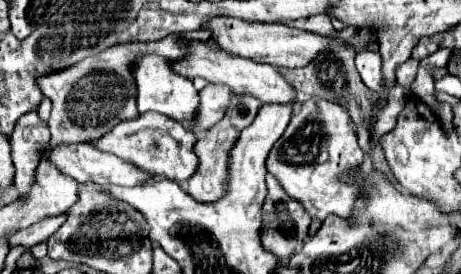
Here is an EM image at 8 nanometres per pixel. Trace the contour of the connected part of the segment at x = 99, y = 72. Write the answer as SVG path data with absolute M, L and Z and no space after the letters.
M174 35L164 37L160 41L150 41L150 43L122 43L116 47L110 47L106 51L100 51L96 55L90 55L78 63L74 63L72 67L60 69L60 71L52 71L48 75L40 75L38 87L42 89L42 93L52 99L52 115L48 119L48 127L52 133L50 145L58 145L58 143L88 143L100 135L104 135L104 131L110 131L116 123L120 123L120 119L130 119L138 115L136 109L136 87L132 87L132 75L128 75L128 63L132 63L132 59L136 59L136 55L144 55L144 51L148 53L156 53L162 55L166 59L180 59L184 57L184 47L178 45L178 41L174 39Z

